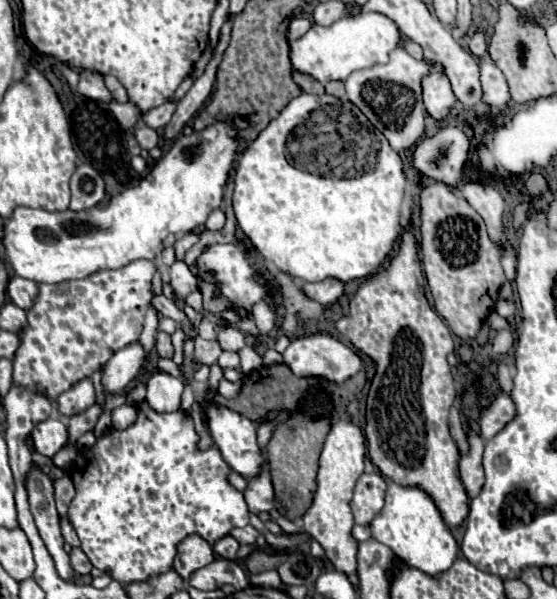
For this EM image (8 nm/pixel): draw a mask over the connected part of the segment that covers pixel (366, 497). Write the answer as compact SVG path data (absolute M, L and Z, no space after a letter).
M381 473L361 475L355 487L355 495L351 499L351 509L355 515L355 523L367 525L381 511L387 483Z

